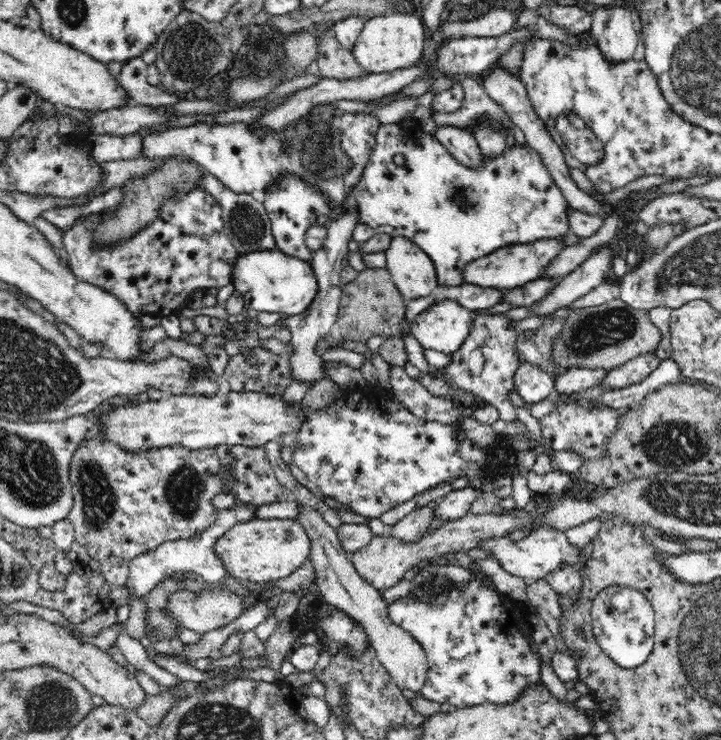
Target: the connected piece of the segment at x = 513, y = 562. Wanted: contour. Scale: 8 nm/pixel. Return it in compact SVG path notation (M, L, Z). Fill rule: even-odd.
M542 526L516 542L510 540L509 536L482 539L479 542L479 547L490 554L490 561L501 563L506 572L523 578L527 585L540 580L540 578L545 578L548 572L563 568L567 564L580 570L585 567L588 560L582 557L581 549L574 548L569 544L565 532L553 530L550 526Z

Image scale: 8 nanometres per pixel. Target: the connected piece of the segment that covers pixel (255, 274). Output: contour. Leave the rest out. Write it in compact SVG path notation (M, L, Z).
M277 249L244 253L232 272L234 289L242 295L245 309L259 312L302 315L318 296L318 281L311 262L288 256Z

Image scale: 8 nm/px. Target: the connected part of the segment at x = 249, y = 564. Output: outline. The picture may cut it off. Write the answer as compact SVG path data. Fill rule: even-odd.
M257 519L238 522L216 540L214 553L226 565L229 578L238 581L272 583L290 576L309 559L311 542L307 531L297 519Z

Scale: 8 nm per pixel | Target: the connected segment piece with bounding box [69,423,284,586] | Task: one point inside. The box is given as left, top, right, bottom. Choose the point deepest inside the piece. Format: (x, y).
(126, 503)

